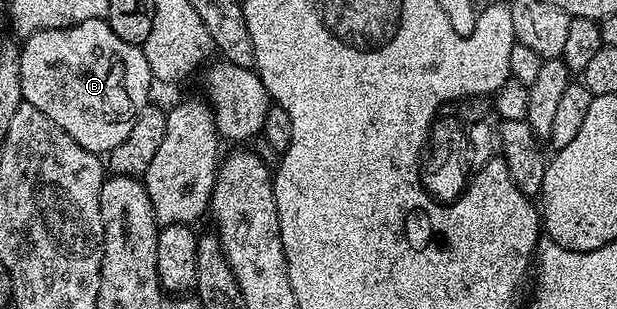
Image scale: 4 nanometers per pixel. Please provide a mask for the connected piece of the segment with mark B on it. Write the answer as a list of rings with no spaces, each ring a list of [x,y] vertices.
[[[89,19],[71,27],[36,31],[25,36],[18,56],[23,100],[40,109],[48,121],[60,125],[76,145],[88,149],[93,155],[102,157],[116,149],[116,145],[132,133],[136,117],[151,102],[152,80],[141,46],[120,41],[106,19]]]

